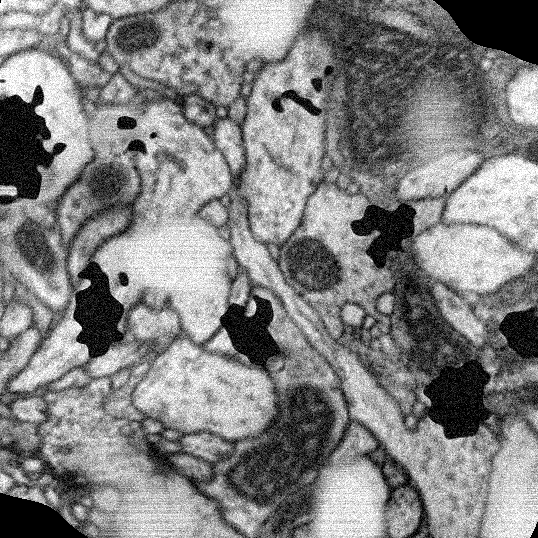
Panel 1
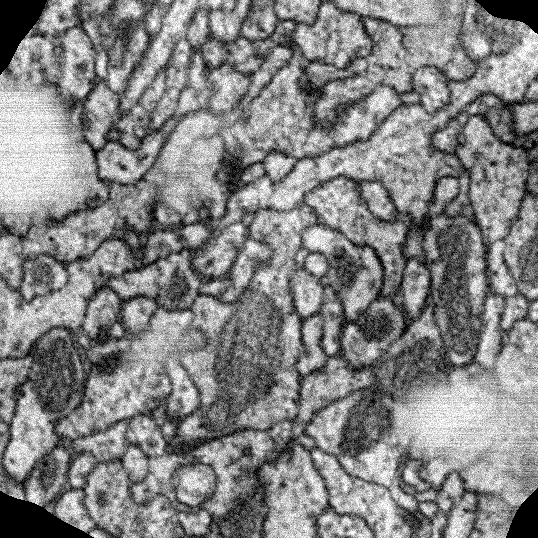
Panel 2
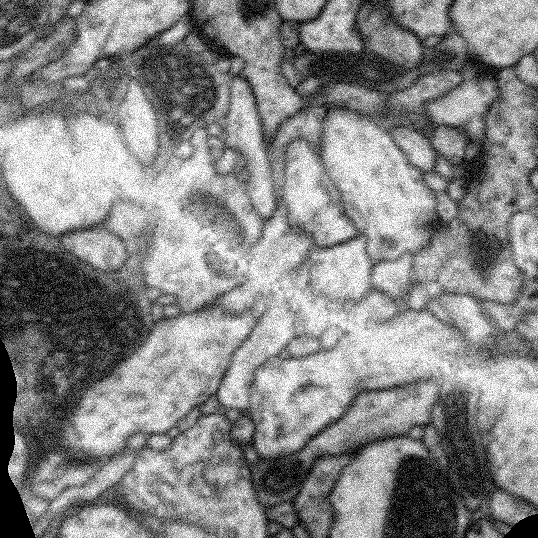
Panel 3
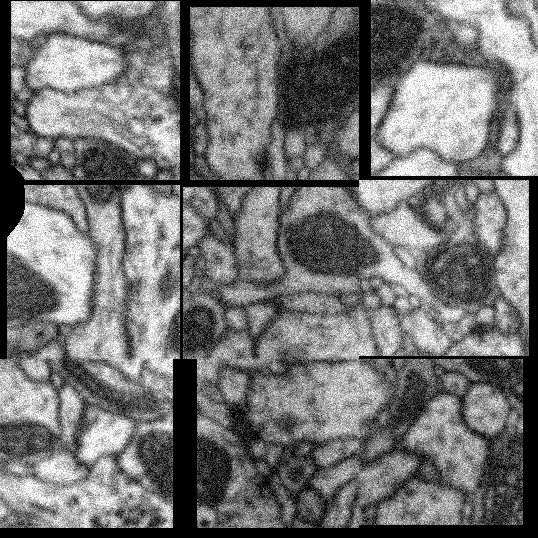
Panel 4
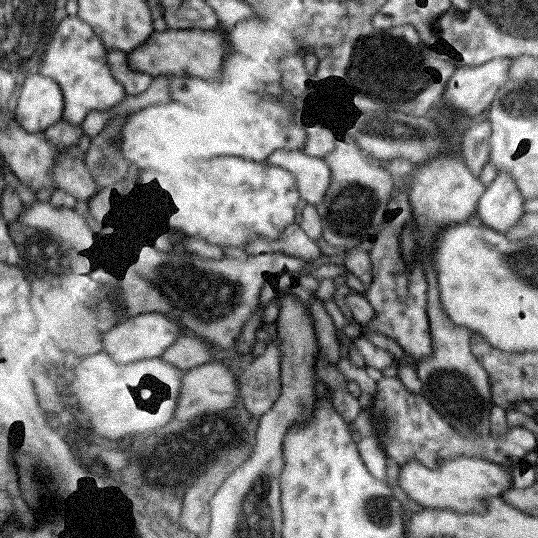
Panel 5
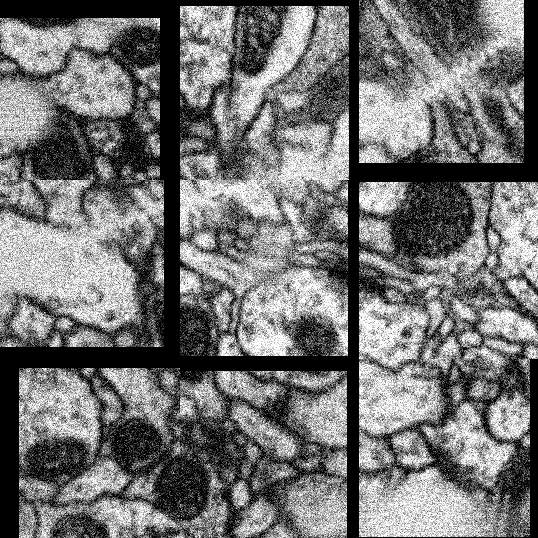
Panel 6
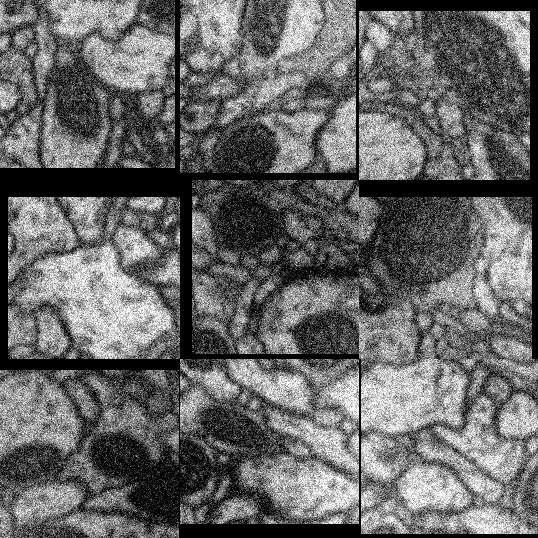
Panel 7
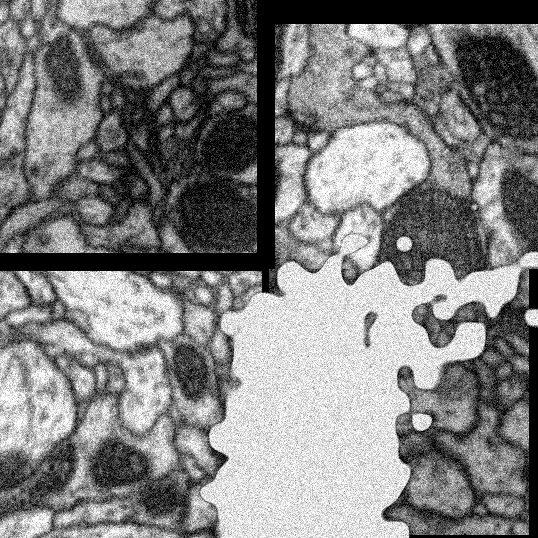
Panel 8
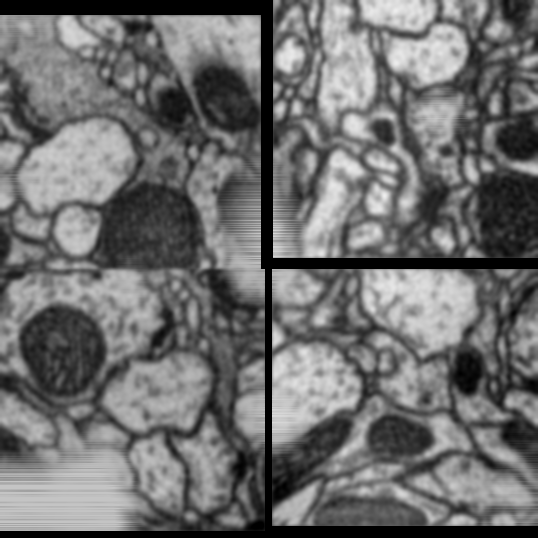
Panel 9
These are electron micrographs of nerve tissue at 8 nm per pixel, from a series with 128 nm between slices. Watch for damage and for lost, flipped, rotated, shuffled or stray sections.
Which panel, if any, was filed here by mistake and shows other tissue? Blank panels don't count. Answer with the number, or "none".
2

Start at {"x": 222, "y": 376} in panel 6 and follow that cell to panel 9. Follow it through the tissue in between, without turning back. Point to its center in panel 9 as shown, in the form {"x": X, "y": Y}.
{"x": 9, "y": 411}

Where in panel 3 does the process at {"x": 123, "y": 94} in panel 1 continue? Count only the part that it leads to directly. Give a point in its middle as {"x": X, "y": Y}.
{"x": 287, "y": 516}

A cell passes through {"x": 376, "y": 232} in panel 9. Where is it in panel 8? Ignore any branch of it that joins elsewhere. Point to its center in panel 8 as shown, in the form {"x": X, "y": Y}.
{"x": 136, "y": 231}

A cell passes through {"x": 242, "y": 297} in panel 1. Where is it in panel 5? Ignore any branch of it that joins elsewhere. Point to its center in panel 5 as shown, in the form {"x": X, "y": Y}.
{"x": 361, "y": 309}

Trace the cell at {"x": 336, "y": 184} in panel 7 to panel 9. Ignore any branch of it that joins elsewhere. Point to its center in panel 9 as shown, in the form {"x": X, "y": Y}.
{"x": 37, "y": 229}

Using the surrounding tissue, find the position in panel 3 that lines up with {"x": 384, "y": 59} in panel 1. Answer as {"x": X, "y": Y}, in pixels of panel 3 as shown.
{"x": 57, "y": 374}

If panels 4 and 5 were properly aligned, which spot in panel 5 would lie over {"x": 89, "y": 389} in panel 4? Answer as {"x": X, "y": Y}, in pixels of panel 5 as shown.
{"x": 458, "y": 147}

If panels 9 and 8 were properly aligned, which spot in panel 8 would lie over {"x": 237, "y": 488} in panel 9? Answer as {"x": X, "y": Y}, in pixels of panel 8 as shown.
{"x": 523, "y": 489}

